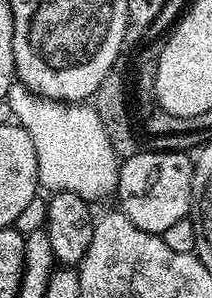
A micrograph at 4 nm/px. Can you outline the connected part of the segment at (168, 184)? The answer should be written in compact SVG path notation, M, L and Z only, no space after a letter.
M139 150L129 160L123 161L120 165L118 174L115 199L120 199L118 204L119 211L147 232L163 234L174 222L185 219L193 211L192 206L192 169L194 160L191 155L187 156L184 152L145 152Z

